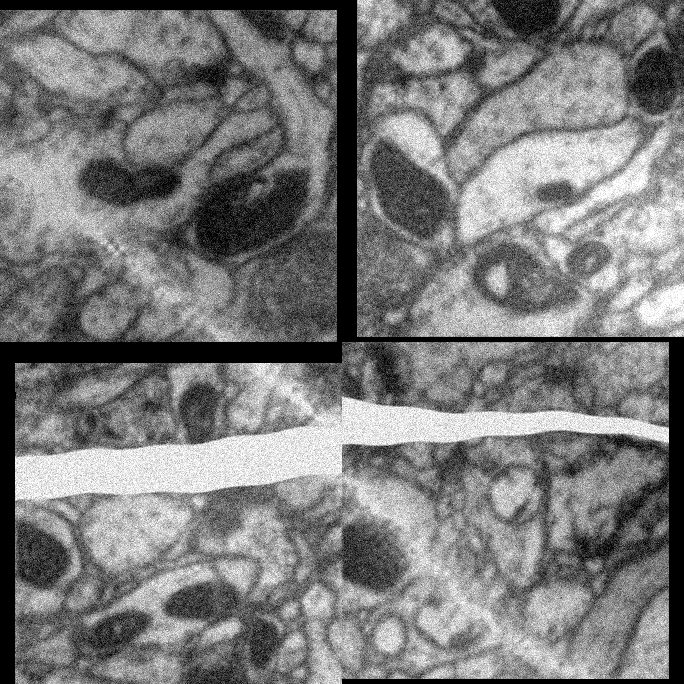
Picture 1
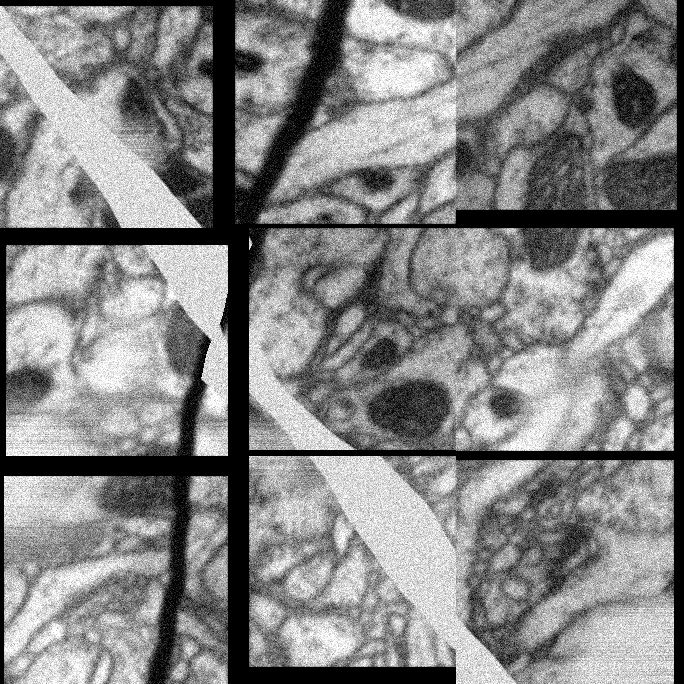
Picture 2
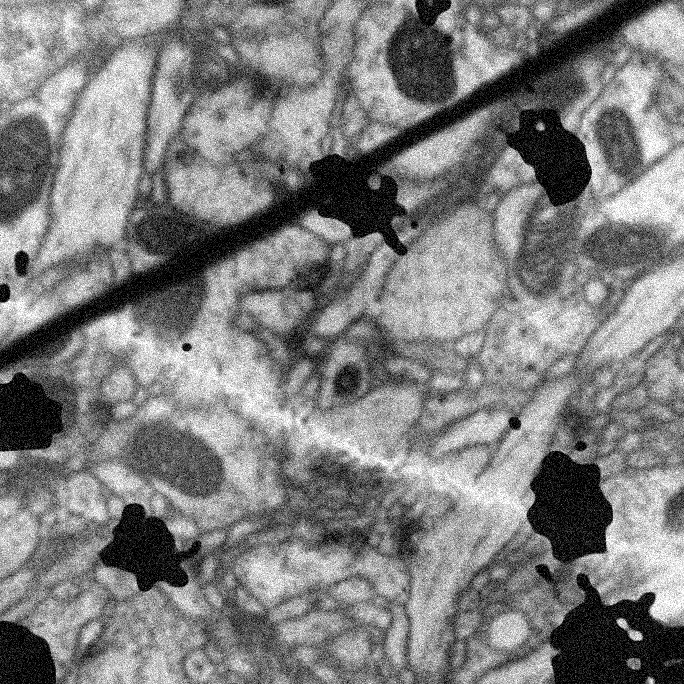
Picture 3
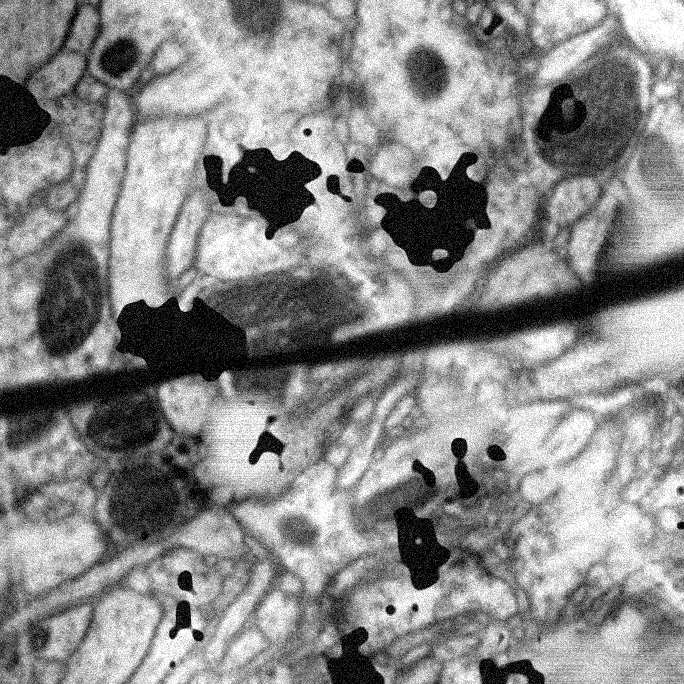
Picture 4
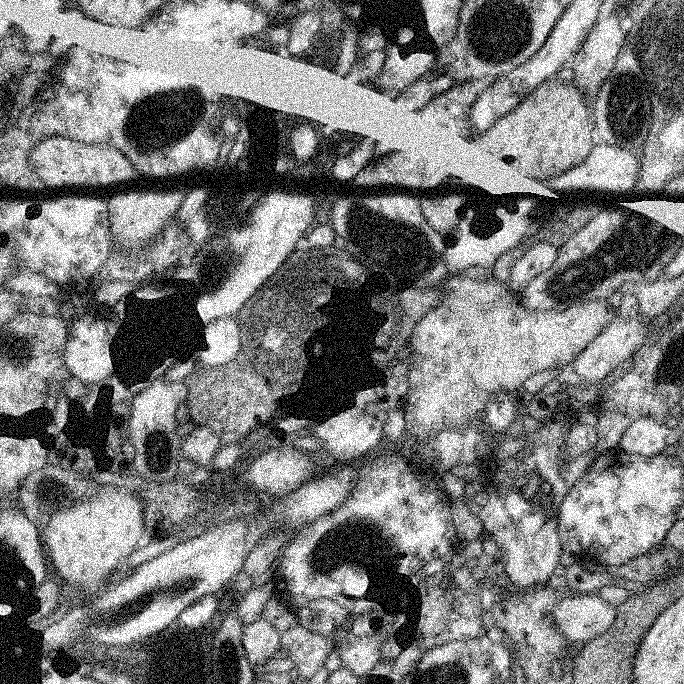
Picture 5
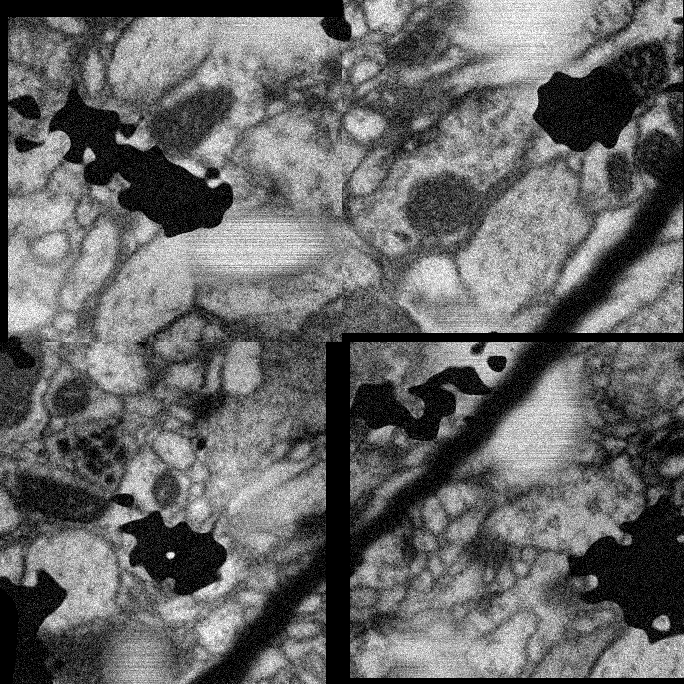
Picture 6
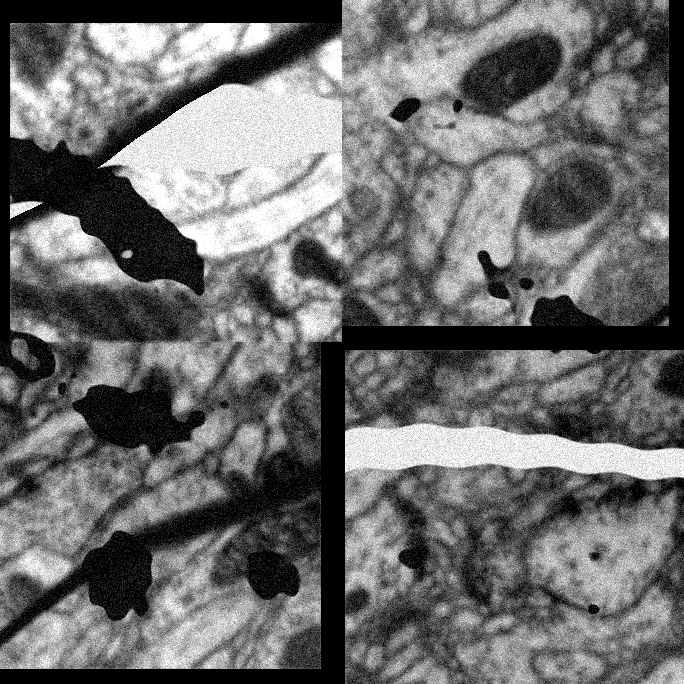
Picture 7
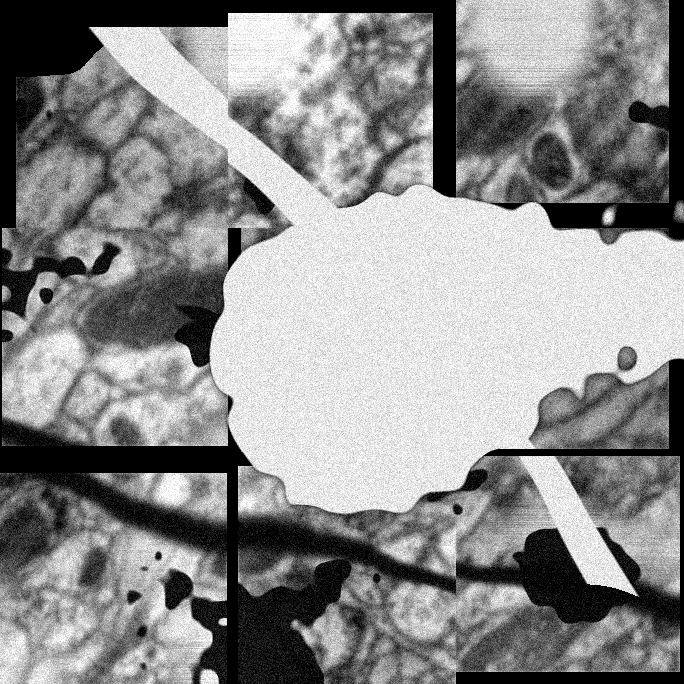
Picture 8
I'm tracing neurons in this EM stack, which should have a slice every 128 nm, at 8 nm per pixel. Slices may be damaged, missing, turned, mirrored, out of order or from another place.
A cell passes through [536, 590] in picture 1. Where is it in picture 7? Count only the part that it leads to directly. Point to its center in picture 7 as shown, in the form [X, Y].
[577, 668]

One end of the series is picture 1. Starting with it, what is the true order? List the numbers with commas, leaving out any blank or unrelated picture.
1, 5, 7, 6, 8, 4, 3, 2

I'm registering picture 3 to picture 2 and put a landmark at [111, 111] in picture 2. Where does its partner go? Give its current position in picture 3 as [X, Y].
[109, 142]

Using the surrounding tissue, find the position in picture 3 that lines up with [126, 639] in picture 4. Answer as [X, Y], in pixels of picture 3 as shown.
[6, 539]

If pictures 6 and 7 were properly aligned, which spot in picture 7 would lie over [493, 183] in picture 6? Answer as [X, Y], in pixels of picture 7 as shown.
[122, 510]

